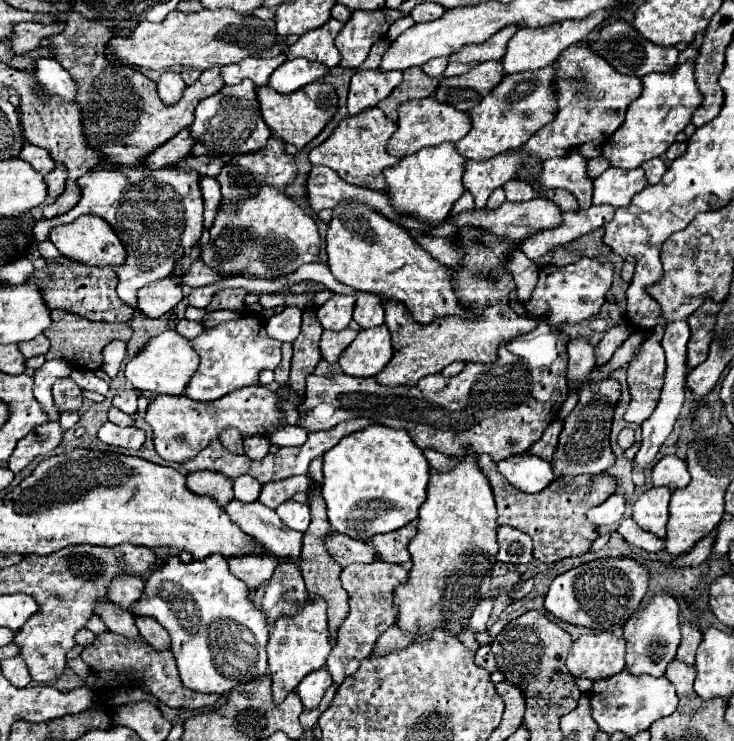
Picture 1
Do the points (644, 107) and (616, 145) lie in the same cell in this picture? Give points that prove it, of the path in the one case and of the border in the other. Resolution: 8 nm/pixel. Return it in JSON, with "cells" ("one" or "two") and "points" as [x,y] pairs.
{"cells":"one","points":[[633,129]]}

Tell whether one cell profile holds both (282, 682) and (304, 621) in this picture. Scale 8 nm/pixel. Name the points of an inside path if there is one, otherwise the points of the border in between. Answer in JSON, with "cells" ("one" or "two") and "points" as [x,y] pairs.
{"cells":"one","points":[[302,649]]}

